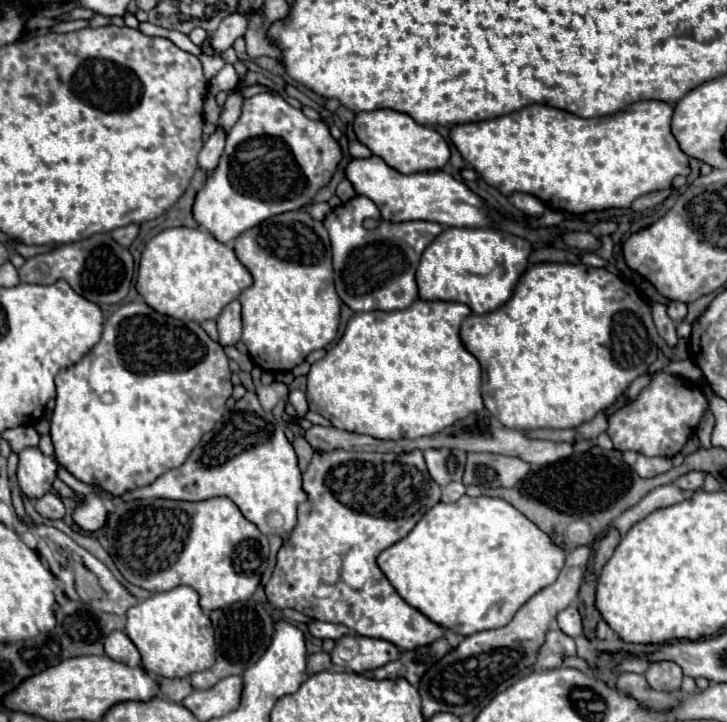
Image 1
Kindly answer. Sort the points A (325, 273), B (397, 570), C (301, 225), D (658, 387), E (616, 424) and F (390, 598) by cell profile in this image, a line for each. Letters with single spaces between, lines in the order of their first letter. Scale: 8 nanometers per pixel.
A C
B
D E
F

